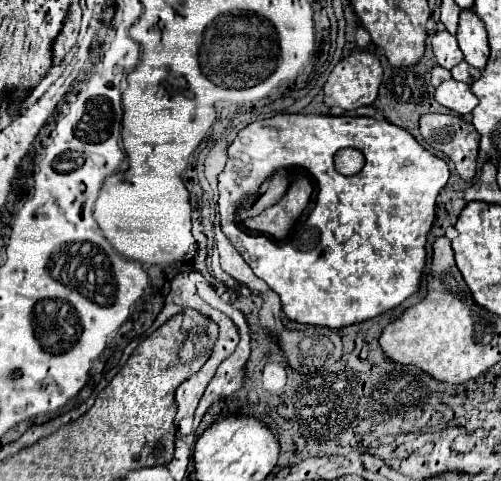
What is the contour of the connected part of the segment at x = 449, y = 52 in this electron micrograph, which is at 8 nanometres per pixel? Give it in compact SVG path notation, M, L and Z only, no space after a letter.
M446 30L436 32L432 36L432 52L434 52L438 64L444 66L444 68L448 68L448 70L454 68L458 62L464 60L462 50L458 48L456 38L450 32L446 32Z

